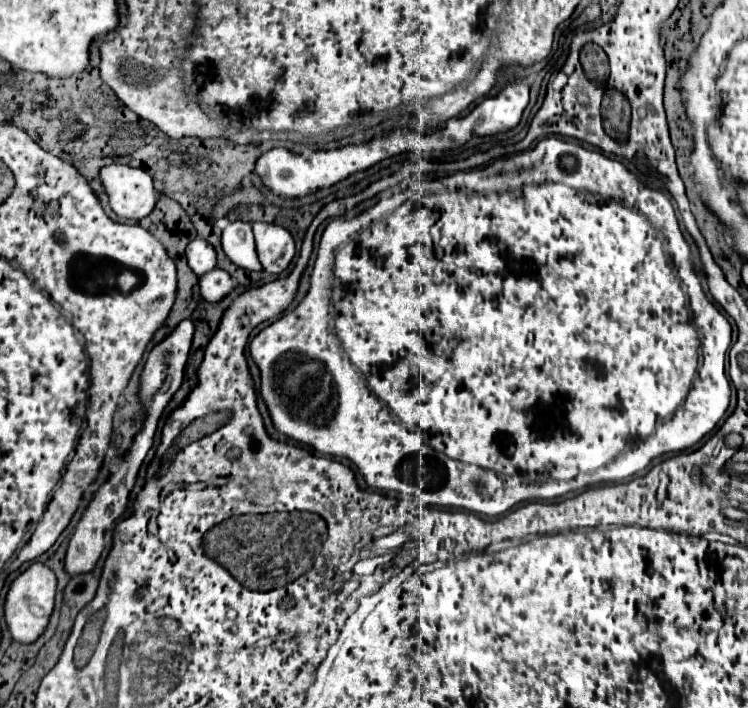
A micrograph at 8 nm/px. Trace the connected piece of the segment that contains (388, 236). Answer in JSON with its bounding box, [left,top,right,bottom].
[250,136,732,516]

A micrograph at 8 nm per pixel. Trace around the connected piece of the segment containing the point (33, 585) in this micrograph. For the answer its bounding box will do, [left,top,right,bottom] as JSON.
[4,562,56,644]

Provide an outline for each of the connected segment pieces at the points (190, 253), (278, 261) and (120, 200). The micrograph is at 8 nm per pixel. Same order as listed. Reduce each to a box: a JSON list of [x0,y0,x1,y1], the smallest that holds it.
[[186,238,216,278],[254,222,294,276],[100,164,158,220]]

